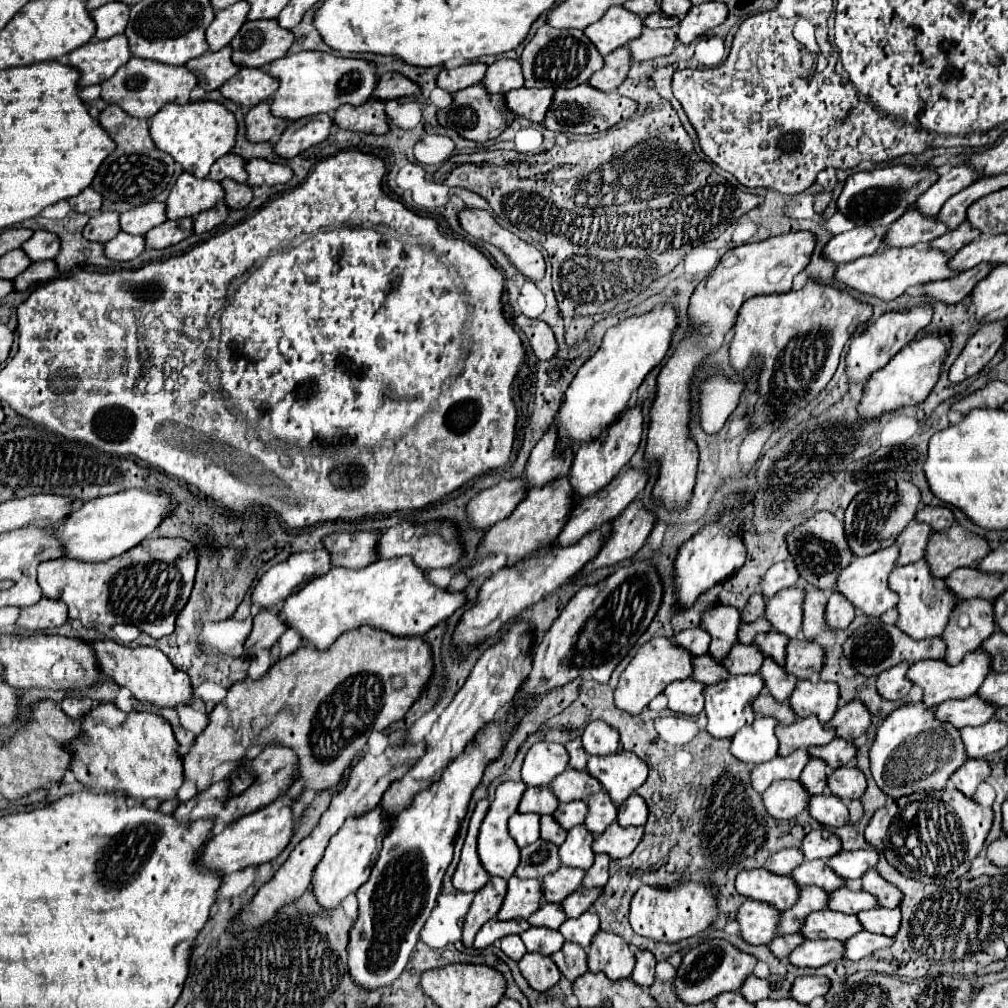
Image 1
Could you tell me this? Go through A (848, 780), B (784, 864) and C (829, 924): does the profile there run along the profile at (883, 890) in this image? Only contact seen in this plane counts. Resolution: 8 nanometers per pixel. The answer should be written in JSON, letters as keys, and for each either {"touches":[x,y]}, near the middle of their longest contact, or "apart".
{"A":"apart","B":"apart","C":"apart"}

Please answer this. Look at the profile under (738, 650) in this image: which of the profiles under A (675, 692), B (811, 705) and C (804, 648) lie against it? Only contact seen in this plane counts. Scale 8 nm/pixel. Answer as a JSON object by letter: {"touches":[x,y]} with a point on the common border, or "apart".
{"A":"apart","B":"apart","C":"apart"}

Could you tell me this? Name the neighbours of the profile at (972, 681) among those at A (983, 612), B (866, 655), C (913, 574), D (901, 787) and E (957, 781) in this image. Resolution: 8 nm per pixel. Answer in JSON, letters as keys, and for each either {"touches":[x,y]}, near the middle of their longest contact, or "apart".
{"A":{"touches":[961,658]},"B":{"touches":[927,660]},"C":"apart","D":{"touches":[925,706]},"E":"apart"}

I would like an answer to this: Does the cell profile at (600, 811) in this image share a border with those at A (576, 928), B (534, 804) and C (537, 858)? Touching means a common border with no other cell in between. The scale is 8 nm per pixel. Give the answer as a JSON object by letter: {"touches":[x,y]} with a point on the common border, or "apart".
{"A":"apart","B":"apart","C":"apart"}

